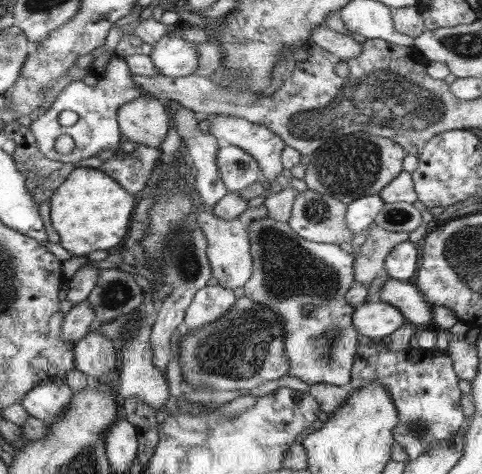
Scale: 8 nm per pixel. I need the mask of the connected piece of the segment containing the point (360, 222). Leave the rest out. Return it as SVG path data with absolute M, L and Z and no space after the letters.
M379 194L363 196L348 203L345 214L348 230L354 236L360 234L362 230L366 230L374 223L376 215L380 212L384 203Z

